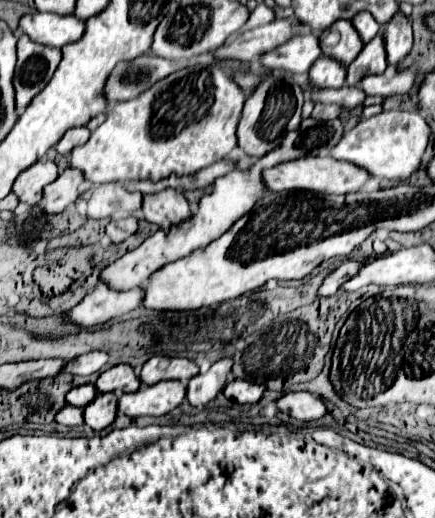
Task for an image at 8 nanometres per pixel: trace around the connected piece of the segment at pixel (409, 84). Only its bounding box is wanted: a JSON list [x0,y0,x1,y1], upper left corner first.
[359,68,417,96]

